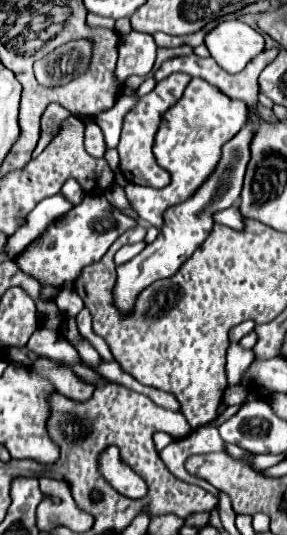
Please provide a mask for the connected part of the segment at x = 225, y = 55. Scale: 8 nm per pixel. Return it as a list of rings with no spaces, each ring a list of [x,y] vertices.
[[[224,21],[206,37],[216,63],[228,73],[240,73],[246,63],[264,51],[264,37],[242,21]]]

